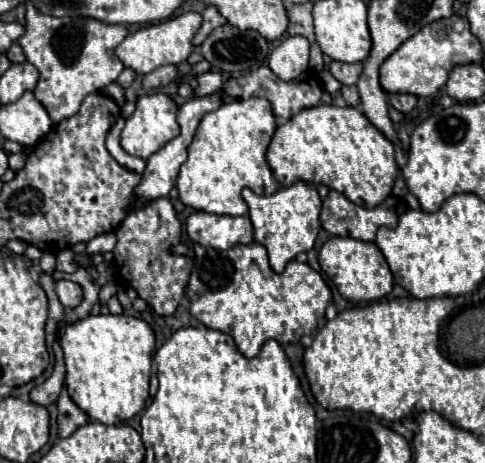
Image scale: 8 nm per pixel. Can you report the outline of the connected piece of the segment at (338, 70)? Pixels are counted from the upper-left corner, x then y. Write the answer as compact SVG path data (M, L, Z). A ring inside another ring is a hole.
M332 61L330 73L342 83L342 85L356 85L360 73L362 73L362 63L340 63Z

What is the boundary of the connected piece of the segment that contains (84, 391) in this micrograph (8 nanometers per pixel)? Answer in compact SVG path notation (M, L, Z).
M88 315L74 325L68 325L62 335L62 351L66 361L66 387L72 401L90 417L104 425L118 425L132 419L144 409L148 401L148 377L152 367L152 353L156 347L150 325L132 315Z

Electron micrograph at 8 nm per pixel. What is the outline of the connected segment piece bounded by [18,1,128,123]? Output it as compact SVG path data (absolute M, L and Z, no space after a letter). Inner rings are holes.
M26 1L26 33L18 39L18 43L24 49L28 63L32 63L40 71L40 79L34 89L34 97L44 105L44 109L48 111L48 115L54 123L74 115L80 109L80 103L86 95L100 91L118 79L124 65L114 55L114 49L122 43L122 39L126 35L128 35L128 31L124 25L108 25L108 23L84 19L84 17L50 17L50 15L38 13L38 9L34 9L34 5L30 5L30 1Z

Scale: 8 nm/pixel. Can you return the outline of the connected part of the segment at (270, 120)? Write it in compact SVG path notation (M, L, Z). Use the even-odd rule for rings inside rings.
M234 99L206 113L188 147L188 159L178 173L176 187L180 201L196 211L238 217L246 215L246 203L240 195L244 187L250 187L258 195L276 193L280 185L266 163L266 149L274 131L276 121L266 99Z

